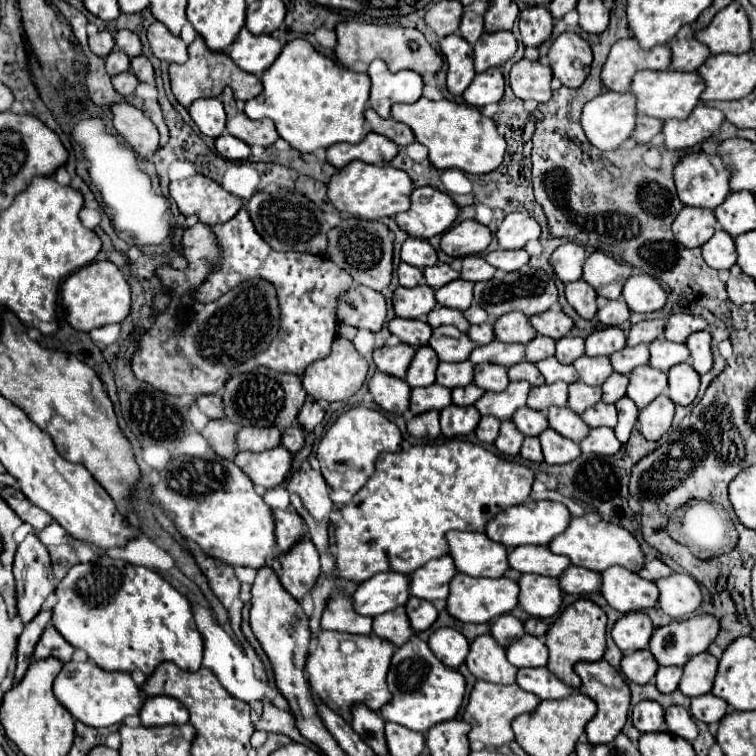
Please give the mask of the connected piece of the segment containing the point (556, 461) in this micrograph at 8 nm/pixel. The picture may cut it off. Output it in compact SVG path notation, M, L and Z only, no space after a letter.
M545 429L539 435L539 441L541 441L543 455L545 455L545 463L549 463L549 465L563 465L581 455L581 449L575 441L561 437L553 429Z

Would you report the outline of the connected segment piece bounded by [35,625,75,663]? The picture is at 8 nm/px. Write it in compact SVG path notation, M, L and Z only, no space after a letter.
M49 625L45 631L43 631L43 635L41 635L41 639L39 639L39 643L37 643L37 647L35 647L35 659L43 659L43 657L57 657L57 659L61 659L61 661L71 661L71 655L73 655L73 645L69 645L65 639L63 639L63 635L53 627L53 625Z

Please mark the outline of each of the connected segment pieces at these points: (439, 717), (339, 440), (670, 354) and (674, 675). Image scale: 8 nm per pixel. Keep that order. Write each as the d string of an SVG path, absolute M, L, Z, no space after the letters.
M413 635L403 647L393 653L391 667L387 673L387 687L393 699L381 709L381 717L385 721L421 733L441 721L455 719L465 697L465 677L457 669L449 669L441 661L437 661L429 645L417 635Z
M353 407L331 425L317 447L321 473L331 489L347 489L349 493L357 493L375 471L377 455L383 451L401 451L401 441L403 439L399 427L389 421L381 411Z
M655 339L651 345L649 345L649 351L651 351L651 359L649 359L649 365L655 367L655 369L661 369L661 371L669 371L673 365L677 363L683 363L689 359L689 349L681 343L671 343L667 339Z
M659 667L655 675L655 685L661 693L673 693L679 687L683 669L681 667Z

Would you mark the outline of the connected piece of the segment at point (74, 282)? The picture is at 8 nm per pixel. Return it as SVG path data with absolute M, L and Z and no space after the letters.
M93 261L71 273L61 285L61 305L67 315L67 323L77 331L91 331L111 323L121 323L131 309L131 289L123 273L111 261Z

